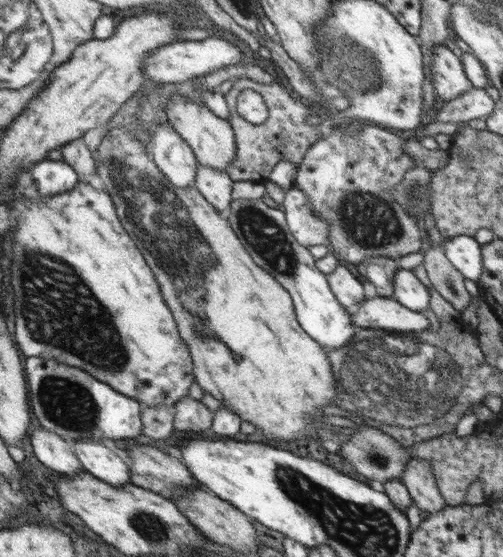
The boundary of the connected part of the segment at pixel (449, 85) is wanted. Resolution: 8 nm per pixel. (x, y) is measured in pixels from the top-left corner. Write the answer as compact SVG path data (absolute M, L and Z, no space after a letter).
M438 44L431 51L432 86L441 101L448 101L462 95L472 87L464 74L461 59L444 44Z

